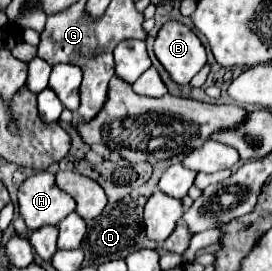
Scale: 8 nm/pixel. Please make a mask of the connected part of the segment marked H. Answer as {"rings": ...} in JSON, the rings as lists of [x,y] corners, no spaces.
{"rings":[[[41,171],[19,187],[19,213],[31,231],[43,225],[57,225],[73,209],[73,199],[55,185],[53,173]]]}

